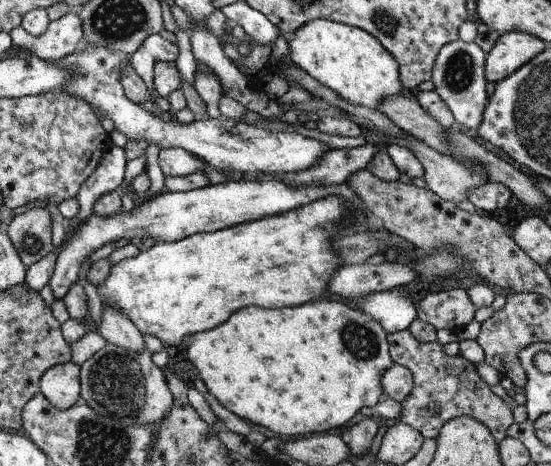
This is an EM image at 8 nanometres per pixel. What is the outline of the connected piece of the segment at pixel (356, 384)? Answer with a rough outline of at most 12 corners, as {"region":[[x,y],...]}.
{"region":[[343,302],[249,306],[187,356],[275,434],[383,397],[383,326]]}

